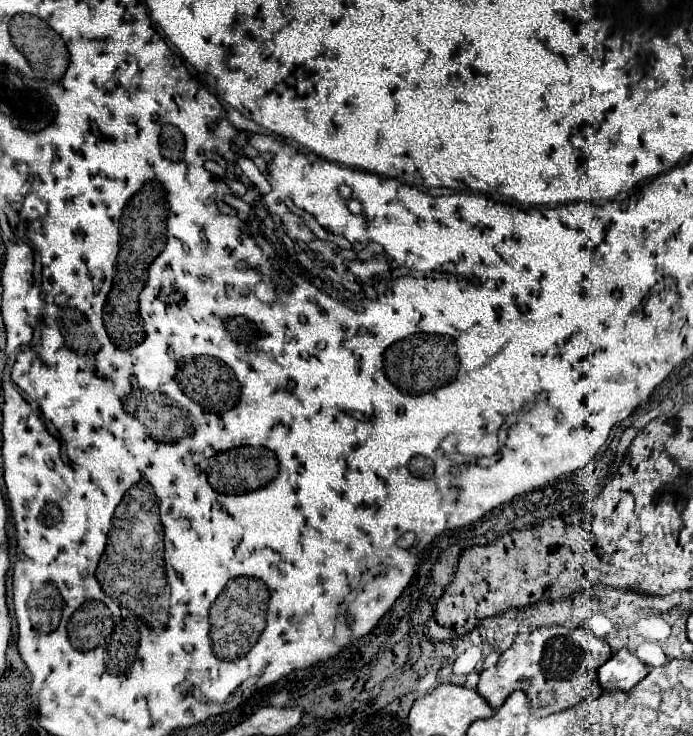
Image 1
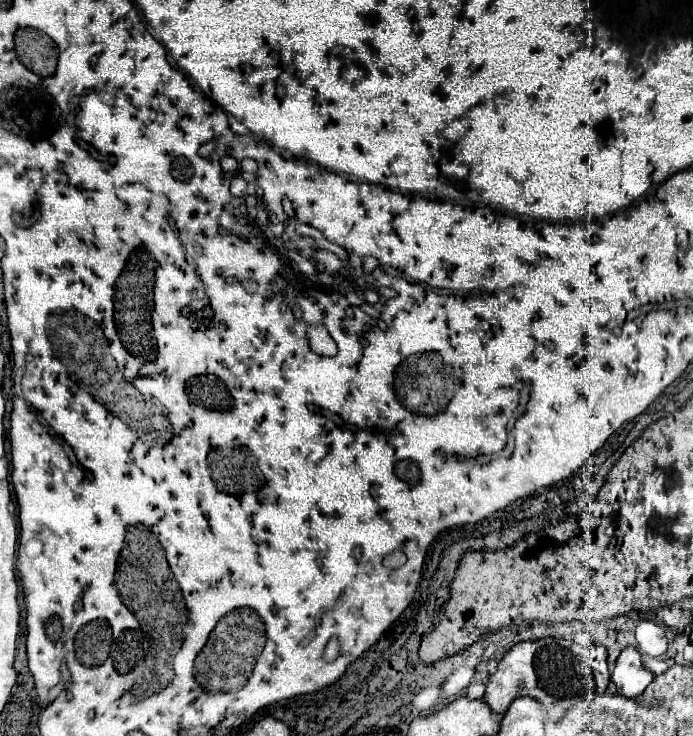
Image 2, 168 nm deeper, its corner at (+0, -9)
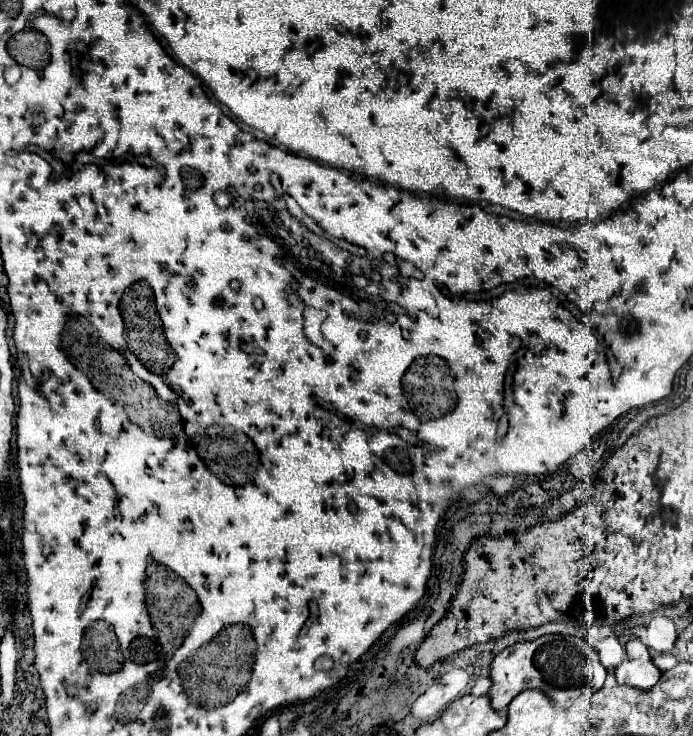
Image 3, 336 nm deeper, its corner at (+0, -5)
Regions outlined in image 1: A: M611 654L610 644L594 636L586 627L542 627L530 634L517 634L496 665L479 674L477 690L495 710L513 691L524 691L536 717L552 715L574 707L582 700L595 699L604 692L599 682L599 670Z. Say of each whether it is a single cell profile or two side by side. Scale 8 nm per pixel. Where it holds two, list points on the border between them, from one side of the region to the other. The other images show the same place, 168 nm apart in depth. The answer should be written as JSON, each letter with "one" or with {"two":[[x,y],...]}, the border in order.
{"A":"one"}

